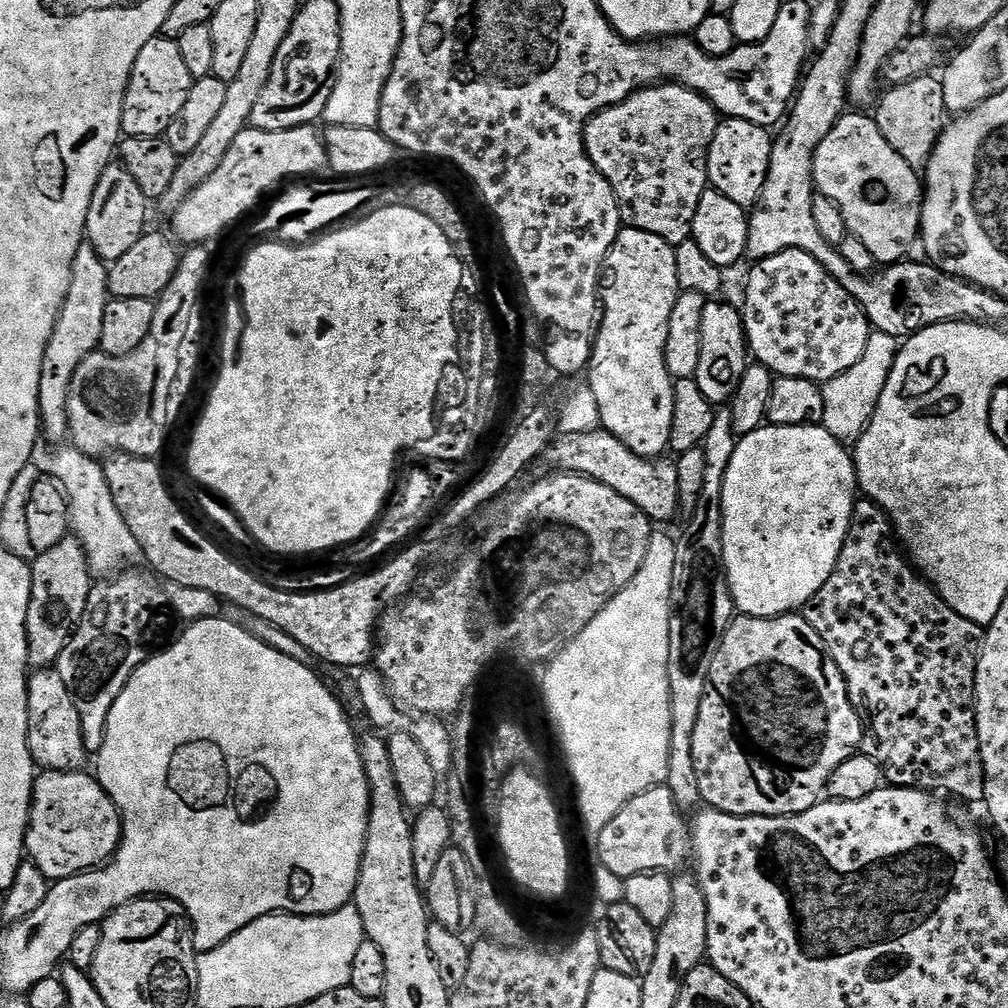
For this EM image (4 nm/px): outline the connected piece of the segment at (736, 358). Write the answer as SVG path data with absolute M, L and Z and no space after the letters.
M720 298L705 303L700 319L700 349L698 350L698 370L694 377L698 390L702 390L702 398L706 398L713 406L724 406L731 401L736 393L738 382L744 371L748 369L750 353L748 341L744 339L744 318L739 307L732 304L723 304Z

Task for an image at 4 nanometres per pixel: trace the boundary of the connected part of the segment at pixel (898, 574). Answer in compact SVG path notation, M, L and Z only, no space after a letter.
M867 498L857 499L852 506L852 524L848 527L846 540L838 554L838 562L834 566L832 576L814 598L805 604L802 615L810 626L820 635L820 642L825 652L832 657L838 670L844 676L848 687L848 698L861 722L866 726L866 754L880 768L881 777L889 785L897 788L923 788L932 794L949 792L960 800L969 800L979 805L984 798L984 764L980 761L980 743L976 733L976 658L978 655L978 641L982 636L981 625L962 618L949 606L936 589L921 578L911 563L898 551L897 541L894 539L892 525L888 516L876 504Z

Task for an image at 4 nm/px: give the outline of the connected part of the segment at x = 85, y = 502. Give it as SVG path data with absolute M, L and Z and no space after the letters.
M38 442L32 451L32 462L41 475L49 476L64 485L69 501L70 528L84 548L88 567L93 573L116 574L127 565L124 564L127 560L141 559L138 542L134 534L130 534L130 526L126 526L122 514L118 514L118 506L114 506L103 465L95 457L82 454L71 446L51 446Z

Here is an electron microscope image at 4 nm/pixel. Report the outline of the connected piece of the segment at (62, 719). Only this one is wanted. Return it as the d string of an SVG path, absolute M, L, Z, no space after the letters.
M55 667L37 668L28 677L28 745L32 759L41 769L50 772L79 772L90 760L90 754L84 749L82 723L79 721L74 698L62 682L62 676Z

